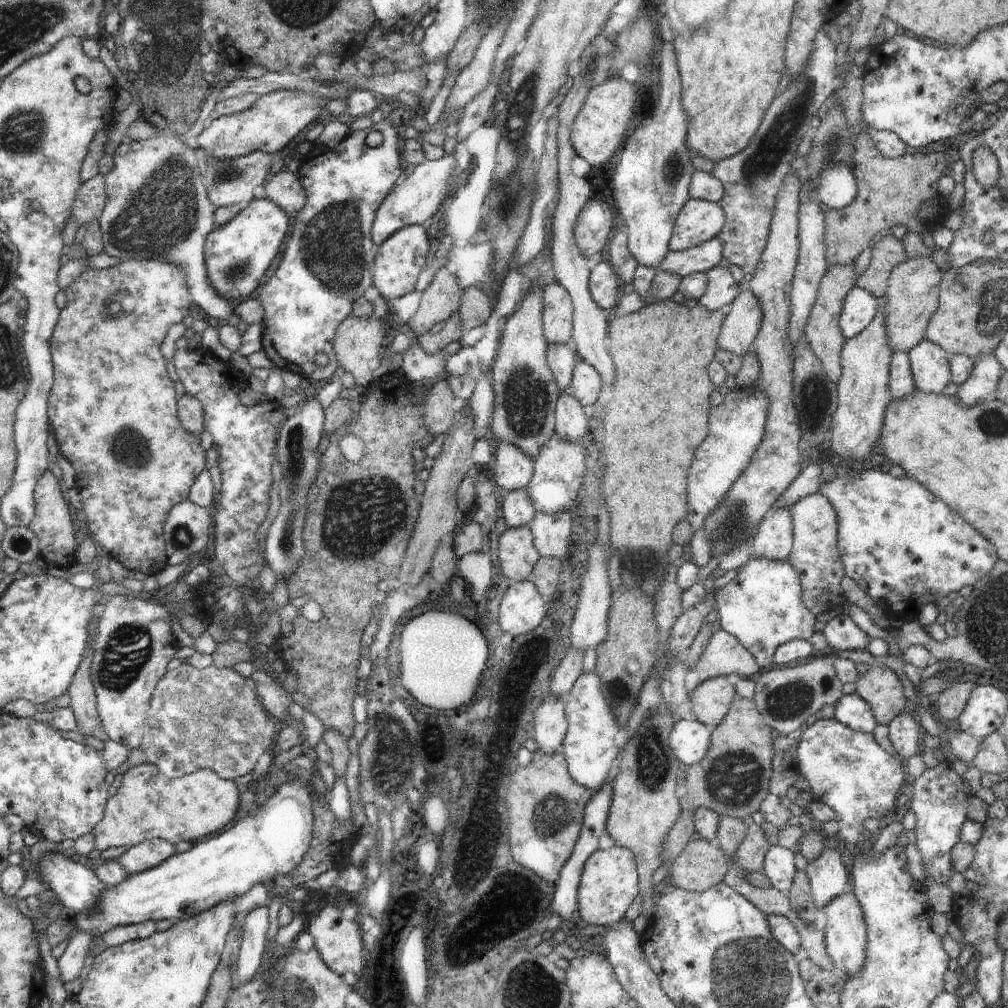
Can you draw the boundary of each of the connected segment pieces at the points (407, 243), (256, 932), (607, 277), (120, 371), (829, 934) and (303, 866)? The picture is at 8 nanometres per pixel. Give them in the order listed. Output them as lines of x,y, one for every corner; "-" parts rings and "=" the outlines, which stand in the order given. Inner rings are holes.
421,225
406,226
392,234
376,251
374,267
371,269
373,284
385,300
395,300
409,294
416,288
420,272
426,266
430,242
=
269,908
252,910
243,924
242,947
236,962
237,978
240,984
248,984
266,964
268,944
266,933
269,926
=
599,262
589,275
590,295
604,311
614,310
618,302
618,278
609,262
=
162,258
154,260
124,260
120,264
106,269
92,269
84,272
80,278
72,282
66,290
66,307
59,312
58,323
50,338
51,362
53,364
54,385
48,398
47,416
49,426
54,430
59,453
72,465
76,471
75,488
82,498
86,522
90,529
90,536
99,547
106,550
111,559
122,564
126,569
156,575
167,567
167,556
163,540
163,527
168,519
170,510
180,502
188,501
191,488
196,478
206,471
206,450
201,446
200,437
194,436
184,428
176,416
176,392
174,384
168,376
165,359
161,354
160,346
166,334
174,324
182,323
187,316
193,302
184,284
184,272
=
853,893
840,894
832,898
826,908
820,910
826,914
827,922
823,929
826,951
836,966
836,972
844,978
858,976
860,970
864,970
864,960
868,956
866,920
864,920
864,912
858,900
=
328,793
323,800
317,797
312,798
312,814
314,814
314,830
312,830
312,841
308,852
304,854
301,864
298,864
292,872
284,874
284,876
276,876
272,883
278,887
302,887
303,884
314,881
328,870
343,868
343,862
339,861
339,857
348,857
351,847
358,839
356,826
354,826
354,817
352,816
346,824
338,824
338,820
334,817
332,810
327,803

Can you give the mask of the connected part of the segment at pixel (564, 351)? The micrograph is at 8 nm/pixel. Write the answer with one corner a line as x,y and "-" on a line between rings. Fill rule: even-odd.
551,344
547,347
547,364
558,392
567,392
570,388
573,371
579,360
571,344

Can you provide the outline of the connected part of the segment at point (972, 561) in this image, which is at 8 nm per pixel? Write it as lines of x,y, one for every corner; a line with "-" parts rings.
840,468
840,472
836,476
836,478
830,480
830,482
824,482
821,484
818,493
822,494
822,496
824,496
830,502
830,505
832,506
832,508
834,508
838,520
838,549
841,555
842,565
844,566
845,576
854,580
854,582
858,584
862,591
866,592
866,594
868,594
868,596
870,596
870,598
872,598
872,600
874,600
874,602
879,606
879,608
882,609
885,614
890,614
891,618
894,618
894,620
900,620
904,623
917,620
919,618
920,610
926,604
936,604
937,600
946,597
951,592
959,592
965,586
974,586
974,584
976,584
976,582
978,582
980,578
988,576
988,572
992,572
992,568
994,568
994,564
996,564
996,558
998,558
998,556
996,556
996,550
994,550
996,546
992,546
992,544
990,544
990,540
987,540
986,538
984,538
984,536
981,536
980,532
977,532
976,528
973,528
970,524
968,524
967,521
964,521
963,517
960,516
960,514
956,512
956,510
948,508
948,506
944,504
944,502
940,500
938,496
934,496
934,494
932,494
932,492
930,492
928,488
924,488
924,486
920,484
920,482
916,482
916,480
914,480
912,476
905,476
904,478
894,478
894,476
892,476
888,472
885,474
884,472
876,472
874,470
862,470
860,468
858,468
857,470
845,469
845,471
843,471

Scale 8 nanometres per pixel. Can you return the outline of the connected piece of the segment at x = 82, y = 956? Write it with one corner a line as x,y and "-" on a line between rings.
82,930
74,931
68,940
64,954
57,959
62,984
80,977
89,950
95,944
94,936

